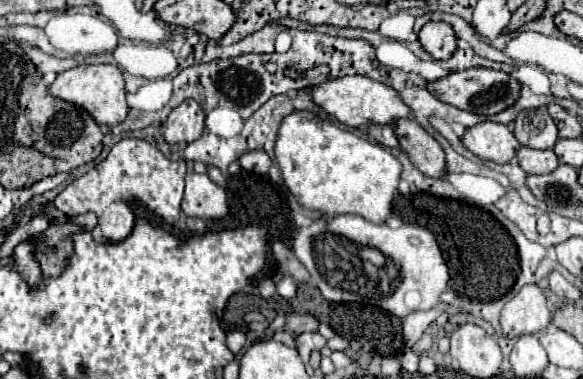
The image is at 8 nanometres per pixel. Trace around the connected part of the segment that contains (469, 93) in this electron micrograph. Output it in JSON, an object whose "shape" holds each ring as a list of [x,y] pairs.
{"shape":[[[471,68],[471,70],[463,70],[463,72],[449,72],[445,78],[429,82],[427,90],[431,90],[431,94],[435,98],[439,98],[441,102],[447,102],[455,108],[473,112],[473,114],[499,114],[505,108],[513,106],[521,94],[521,84],[511,78],[505,72],[497,72],[497,70],[489,70],[489,68]]]}

